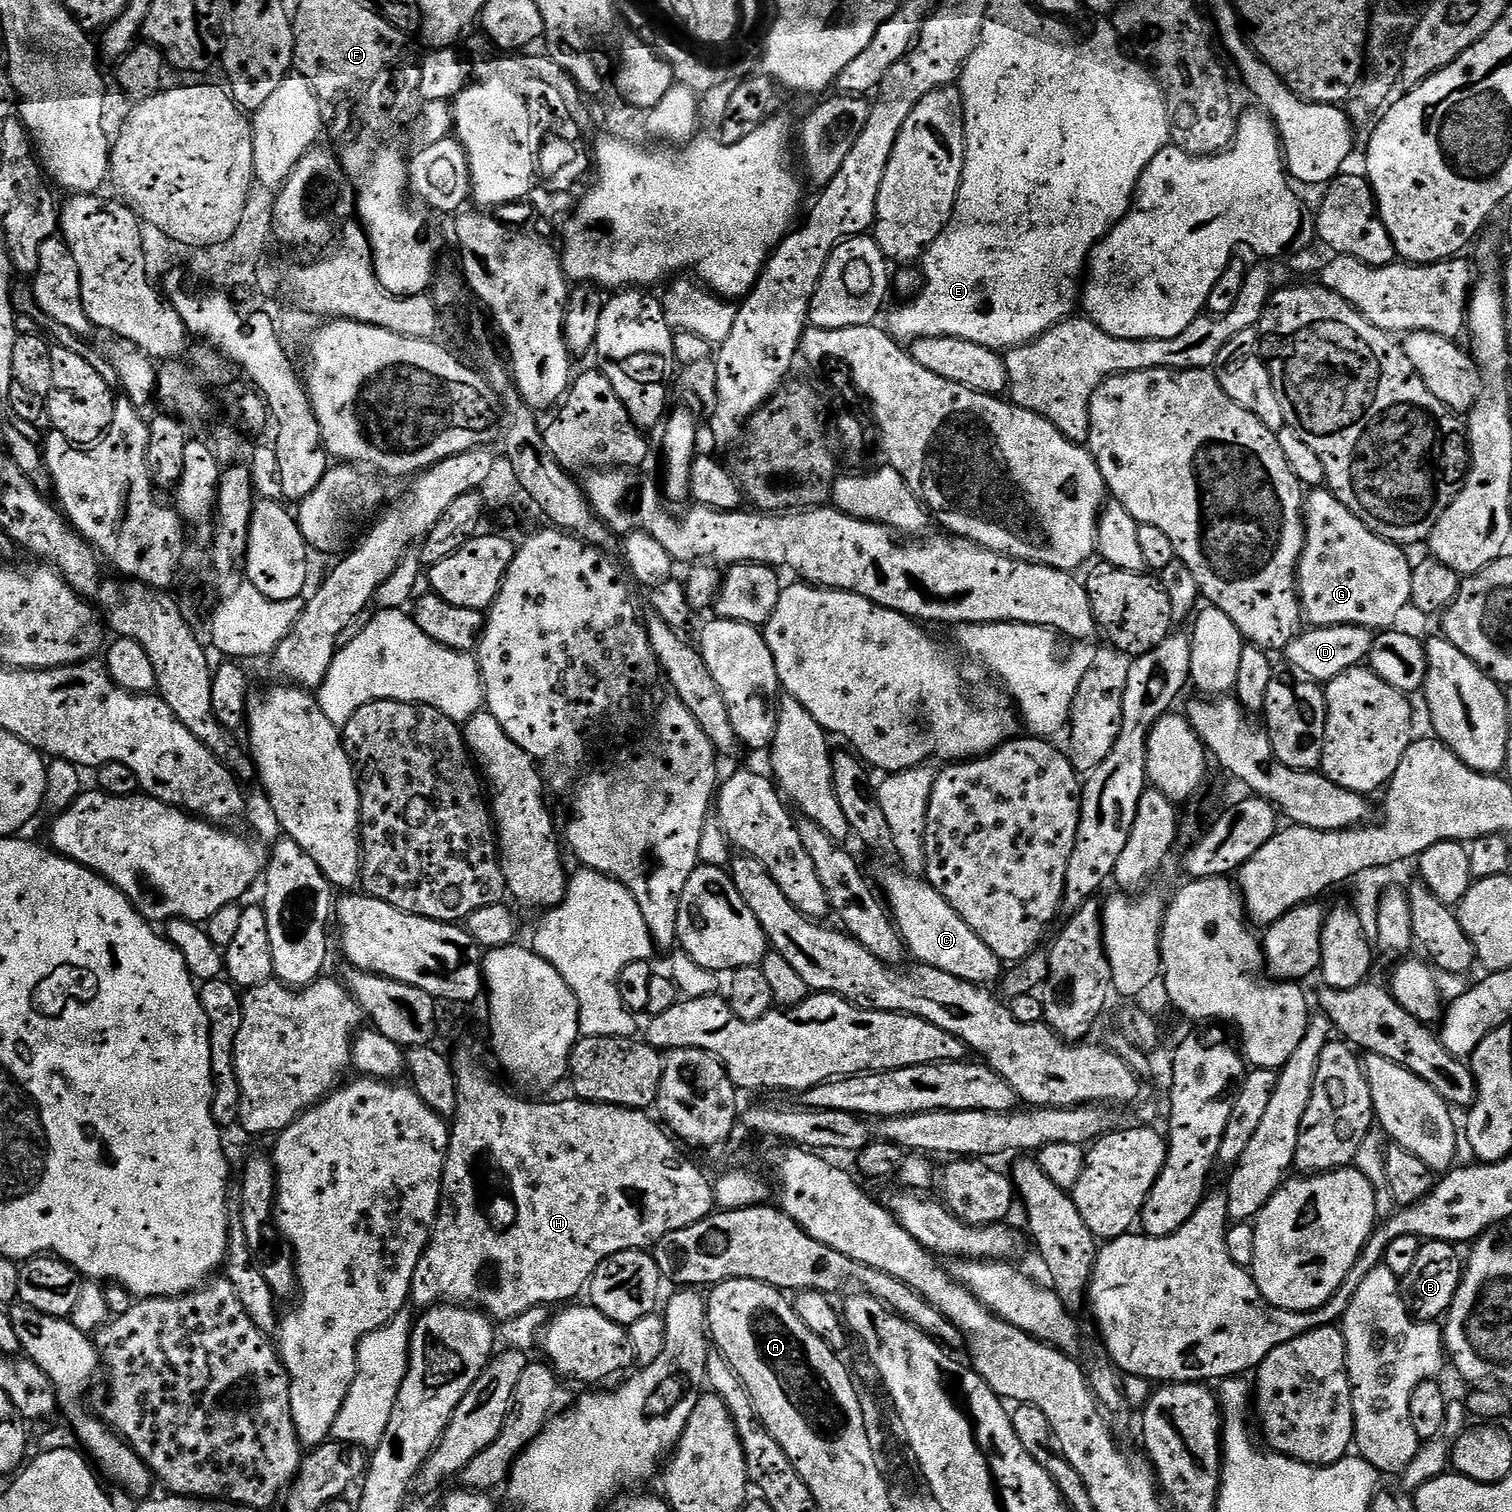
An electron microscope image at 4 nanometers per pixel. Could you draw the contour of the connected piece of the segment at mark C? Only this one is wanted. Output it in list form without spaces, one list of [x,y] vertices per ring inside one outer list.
[[[897,870],[886,873],[880,884],[888,895],[886,904],[900,937],[904,939],[905,949],[911,955],[913,952],[919,963],[946,970],[946,974],[954,974],[954,978],[981,986],[991,985],[991,980],[1001,979],[1002,962],[994,950],[990,950],[990,946],[986,946],[986,942],[982,942],[982,938],[978,938],[978,934],[974,934],[974,930],[970,930],[962,918],[958,918],[950,902],[946,902],[946,898],[942,898],[942,894],[938,894],[938,890],[934,890],[927,879]]]

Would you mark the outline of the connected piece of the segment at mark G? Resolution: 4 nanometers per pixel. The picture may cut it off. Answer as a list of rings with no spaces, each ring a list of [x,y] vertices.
[[[1309,491],[1304,501],[1304,549],[1300,551],[1300,563],[1296,565],[1296,587],[1303,619],[1318,628],[1349,624],[1373,630],[1391,629],[1400,611],[1412,603],[1410,582],[1414,564],[1408,561],[1404,552],[1407,551],[1401,545],[1383,540],[1354,518],[1332,492]]]

